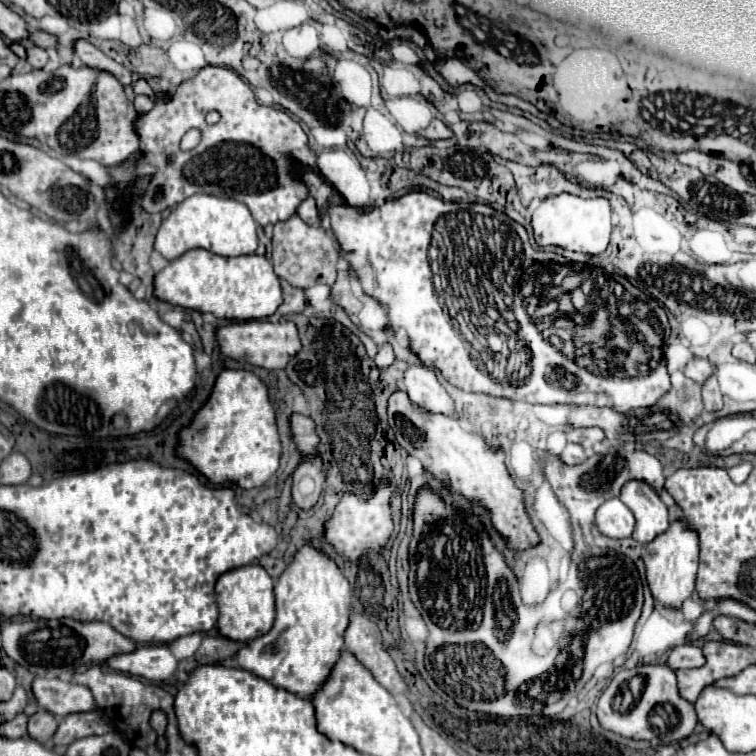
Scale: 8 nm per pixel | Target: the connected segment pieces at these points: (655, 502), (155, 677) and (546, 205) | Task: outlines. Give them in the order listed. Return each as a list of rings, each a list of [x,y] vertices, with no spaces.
[[[629,481],[619,497],[635,515],[635,533],[633,539],[647,545],[657,535],[665,533],[669,529],[667,519],[667,507],[659,499],[659,495],[643,481]]]
[[[143,645],[135,653],[115,655],[107,661],[111,669],[131,673],[155,683],[177,685],[177,665],[179,661],[167,645]]]
[[[569,193],[547,197],[533,213],[533,235],[535,241],[545,245],[557,245],[569,251],[585,253],[585,255],[601,255],[611,237],[611,205],[607,199],[581,199]]]

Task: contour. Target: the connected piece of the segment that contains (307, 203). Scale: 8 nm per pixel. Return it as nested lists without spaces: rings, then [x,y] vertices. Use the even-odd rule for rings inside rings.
[[[313,197],[301,201],[301,207],[297,207],[297,215],[299,215],[305,223],[309,223],[311,227],[319,227],[319,225],[321,225],[321,215],[319,215],[319,211],[317,211],[317,207],[315,207],[315,199],[313,199]]]

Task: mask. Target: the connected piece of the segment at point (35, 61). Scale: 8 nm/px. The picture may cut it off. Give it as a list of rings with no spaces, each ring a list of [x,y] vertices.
[[[29,47],[27,49],[27,57],[29,57],[29,63],[35,67],[35,69],[43,69],[49,61],[49,55],[45,49],[41,47]]]

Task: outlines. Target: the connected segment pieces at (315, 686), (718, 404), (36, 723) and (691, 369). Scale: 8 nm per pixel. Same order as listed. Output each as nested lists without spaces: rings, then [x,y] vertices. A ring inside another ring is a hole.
[[[303,545],[297,551],[295,561],[277,579],[275,597],[277,597],[277,617],[275,617],[273,629],[267,635],[257,637],[247,647],[243,647],[237,653],[237,661],[243,669],[269,681],[271,685],[281,687],[293,695],[311,699],[327,683],[337,659],[345,651],[343,635],[345,635],[345,627],[349,627],[351,587],[333,561],[329,561],[325,555],[321,555],[311,545]]]
[[[711,375],[705,383],[703,383],[703,403],[707,411],[719,411],[723,407],[723,399],[721,399],[721,391],[717,385],[715,375]]]
[[[41,709],[29,717],[29,735],[39,743],[45,743],[47,739],[51,739],[55,731],[57,731],[57,719],[49,711]]]
[[[691,359],[687,363],[687,367],[683,369],[683,373],[687,377],[691,377],[697,383],[703,383],[711,373],[713,373],[713,365],[707,359]]]

